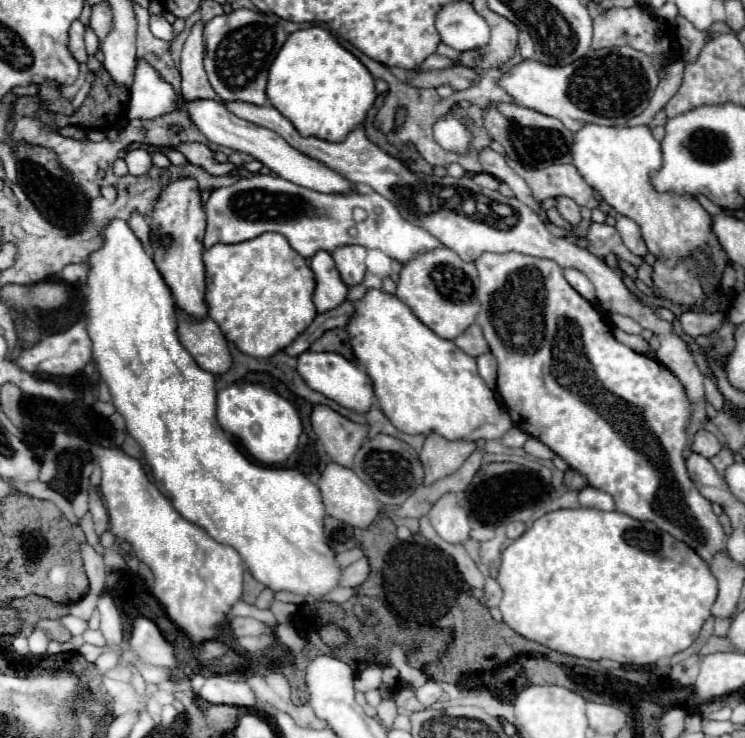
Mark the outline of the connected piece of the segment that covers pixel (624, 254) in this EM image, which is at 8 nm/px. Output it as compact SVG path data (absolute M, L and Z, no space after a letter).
M590 223L588 233L586 233L586 241L588 241L588 251L596 257L606 257L608 253L616 253L622 261L628 261L632 267L640 267L644 263L642 257L634 255L620 239L618 231L606 223Z

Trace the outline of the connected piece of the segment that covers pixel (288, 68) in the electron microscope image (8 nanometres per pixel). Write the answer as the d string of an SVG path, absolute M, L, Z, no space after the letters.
M324 27L298 29L288 35L268 71L266 95L270 103L294 123L302 137L318 137L338 143L346 139L364 119L376 101L374 77L346 51Z

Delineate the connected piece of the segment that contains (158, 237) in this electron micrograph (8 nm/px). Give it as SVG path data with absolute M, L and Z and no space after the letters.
M182 177L168 183L154 205L152 211L152 231L150 231L150 253L152 259L164 277L166 285L172 291L176 307L184 313L200 319L206 317L206 283L204 283L204 231L206 231L206 211L200 199L200 187L194 177Z

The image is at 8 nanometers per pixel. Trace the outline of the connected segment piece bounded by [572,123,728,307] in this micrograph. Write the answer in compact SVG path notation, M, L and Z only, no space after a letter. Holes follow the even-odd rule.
M584 123L582 129L578 129L574 133L574 165L580 171L580 175L584 177L584 181L596 189L602 199L614 207L620 215L634 219L640 229L642 229L642 237L648 245L648 251L652 255L658 257L656 265L654 265L654 285L656 291L660 291L666 299L680 303L680 305L694 305L694 303L702 303L704 301L704 291L702 285L698 281L698 269L716 263L718 269L716 273L712 273L708 279L710 283L718 283L722 277L722 269L728 265L728 257L724 253L724 249L720 247L716 235L712 233L712 217L702 209L702 205L690 197L690 195L674 195L674 193L658 193L652 183L650 183L650 175L654 171L658 171L662 167L662 149L660 149L660 141L654 139L652 129L648 125L634 125L634 127L604 127L604 125L594 125L594 123ZM710 245L712 247L712 257L708 257L704 253L704 247Z

